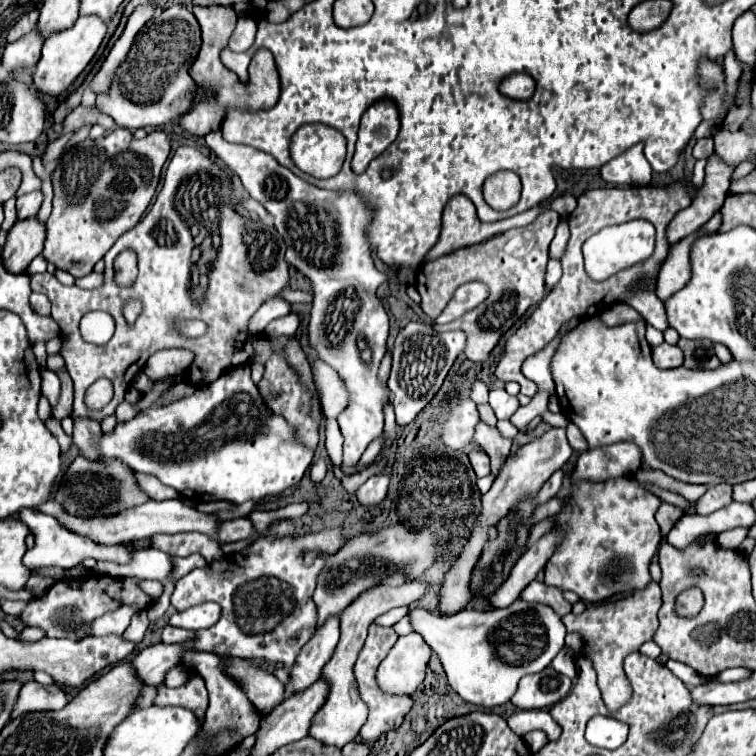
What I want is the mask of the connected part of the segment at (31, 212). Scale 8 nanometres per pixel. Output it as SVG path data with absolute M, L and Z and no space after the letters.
M35 191L23 197L17 197L17 219L31 219L37 215L43 201L43 193Z

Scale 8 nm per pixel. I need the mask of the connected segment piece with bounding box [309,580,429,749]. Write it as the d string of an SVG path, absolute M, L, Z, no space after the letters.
M415 580L399 587L369 589L369 593L361 593L361 597L357 597L357 601L353 601L345 609L345 613L341 615L341 639L335 647L333 657L329 659L329 663L321 671L321 677L329 683L329 693L327 693L327 701L323 705L323 709L317 711L317 715L311 721L311 727L309 727L311 737L321 741L323 745L333 745L333 747L341 749L343 745L351 743L359 735L359 729L367 721L367 705L359 697L357 681L353 675L353 665L355 665L357 655L365 643L367 627L385 611L399 607L399 605L411 605L413 601L423 597L428 588L425 582Z

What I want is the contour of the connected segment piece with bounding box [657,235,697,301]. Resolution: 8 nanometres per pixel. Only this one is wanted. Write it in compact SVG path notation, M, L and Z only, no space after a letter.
M689 235L675 243L669 251L667 261L661 265L657 279L657 295L661 301L667 301L673 293L677 293L691 277L689 269L689 247L697 239L697 235Z

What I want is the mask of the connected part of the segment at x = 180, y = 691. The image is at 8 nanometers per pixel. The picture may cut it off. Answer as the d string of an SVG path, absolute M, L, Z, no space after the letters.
M191 673L187 683L177 689L169 689L163 683L157 685L157 697L155 697L153 705L157 705L157 707L167 707L167 705L185 707L185 709L193 711L197 721L203 725L205 709L207 709L207 693L205 693L203 677L199 673Z

